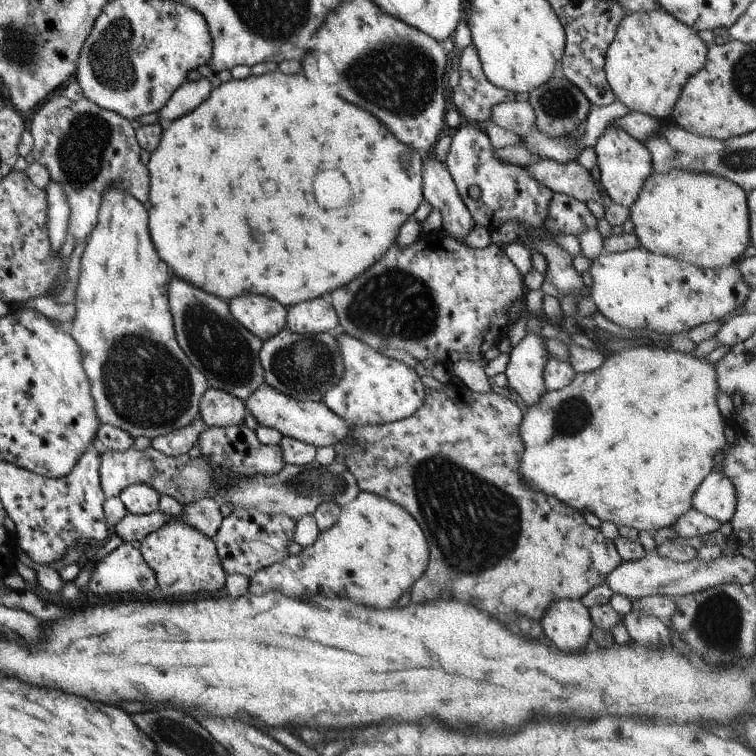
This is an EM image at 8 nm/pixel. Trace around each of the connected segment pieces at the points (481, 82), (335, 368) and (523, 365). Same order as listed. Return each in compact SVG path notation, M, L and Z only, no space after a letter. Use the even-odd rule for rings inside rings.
M473 43L462 49L459 82L453 88L453 106L469 124L486 123L494 104L515 100L511 91L493 86L482 71Z
M281 329L262 342L257 353L264 383L298 401L323 401L326 392L343 374L343 363L336 338L328 333L298 335Z
M526 332L517 345L510 348L504 372L506 387L515 390L529 408L545 394L542 372L551 357L545 350L545 340L533 332Z

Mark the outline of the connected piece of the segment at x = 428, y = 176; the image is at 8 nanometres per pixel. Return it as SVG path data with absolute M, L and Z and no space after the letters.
M431 153L422 163L422 197L439 210L441 228L451 239L463 238L474 226L469 211L458 195L447 167Z

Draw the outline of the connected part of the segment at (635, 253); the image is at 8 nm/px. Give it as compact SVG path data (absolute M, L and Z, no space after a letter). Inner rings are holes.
M636 247L630 250L626 250L621 253L602 253L592 260L591 266L589 266L588 272L592 276L592 287L590 290L591 300L594 302L597 310L601 313L609 322L621 326L621 328L627 328L627 330L647 330L647 332L655 332L655 334L677 334L682 330L689 331L703 322L715 322L718 320L722 322L728 318L732 313L739 311L742 304L747 298L748 292L751 290L750 286L743 280L740 270L738 269L738 262L733 265L725 265L717 268L699 268L697 265L691 264L681 259L674 259L670 256L663 256L662 254L652 253L645 250L643 247Z

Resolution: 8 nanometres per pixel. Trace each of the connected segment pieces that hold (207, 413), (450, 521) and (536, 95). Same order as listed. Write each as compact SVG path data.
M208 388L199 399L198 417L208 427L230 427L244 422L246 406L224 390Z
M426 380L425 392L421 406L411 416L382 425L354 425L350 428L350 435L344 438L343 464L353 475L359 490L385 497L404 508L417 522L426 538L429 558L421 576L418 576L410 586L411 602L425 602L425 600L449 598L449 596L469 602L473 598L473 604L477 608L483 608L489 614L495 614L495 618L505 624L511 624L517 618L517 614L525 614L527 618L533 618L534 621L539 622L540 616L553 601L579 599L589 592L591 587L603 583L606 576L622 561L615 550L614 542L603 537L599 528L588 526L577 509L572 510L568 504L557 500L554 496L532 489L522 479L518 469L524 449L520 437L522 414L515 403L493 392L477 394L460 385L445 384L444 390L443 388L433 389L428 385L428 380Z
M559 71L553 73L549 80L537 88L531 89L527 96L527 102L531 105L535 115L534 128L537 129L537 132L551 138L573 135L575 128L585 120L590 111L590 102L585 95Z

